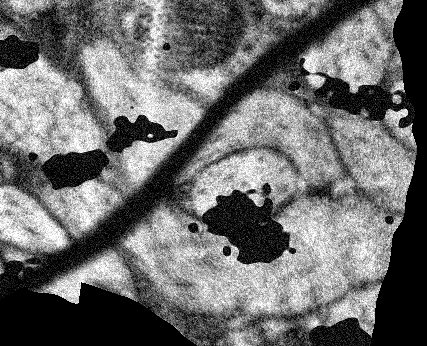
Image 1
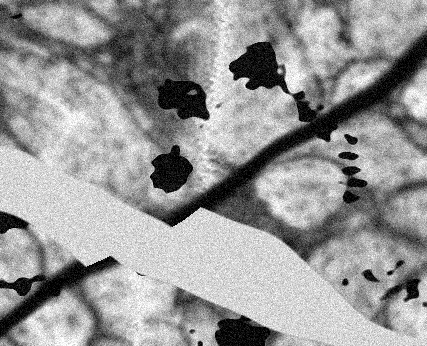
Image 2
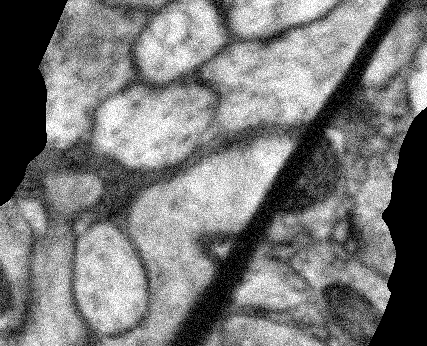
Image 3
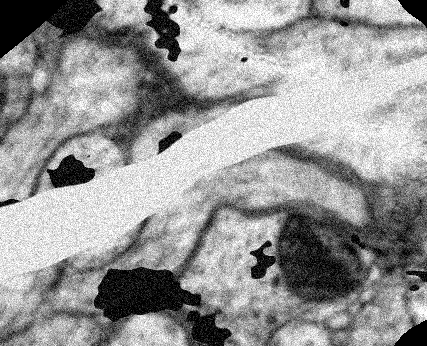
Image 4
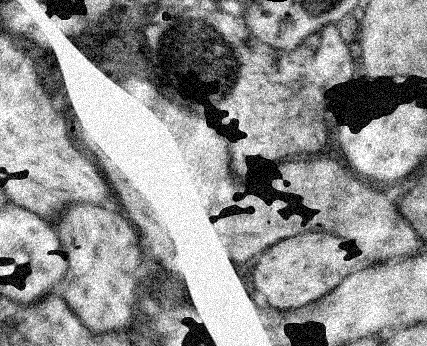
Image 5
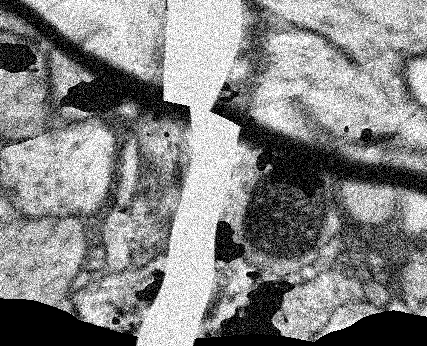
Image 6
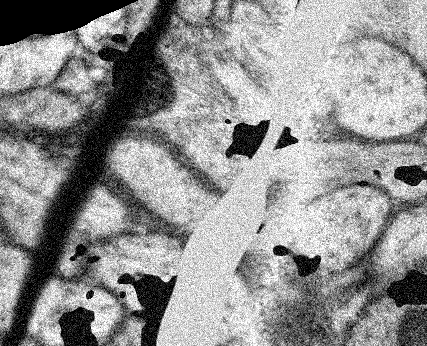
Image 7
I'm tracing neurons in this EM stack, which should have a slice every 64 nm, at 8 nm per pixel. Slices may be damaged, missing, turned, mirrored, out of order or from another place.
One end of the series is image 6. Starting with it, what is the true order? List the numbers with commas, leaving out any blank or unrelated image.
6, 1, 4, 5, 3, 7, 2

